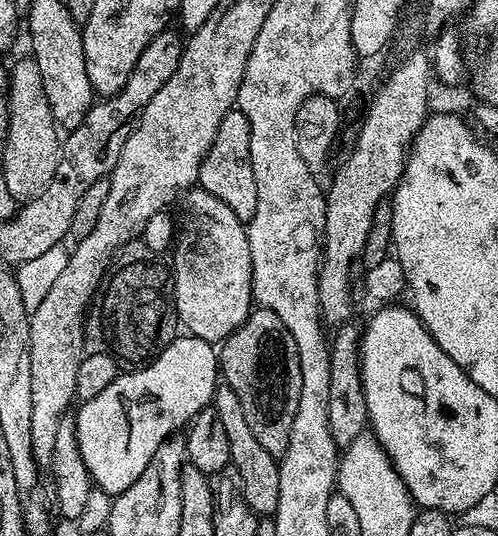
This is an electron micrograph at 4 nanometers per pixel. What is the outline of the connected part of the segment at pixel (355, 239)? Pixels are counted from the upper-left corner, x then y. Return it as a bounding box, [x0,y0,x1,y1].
[318,52,430,326]

